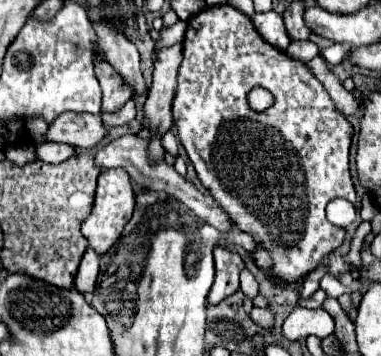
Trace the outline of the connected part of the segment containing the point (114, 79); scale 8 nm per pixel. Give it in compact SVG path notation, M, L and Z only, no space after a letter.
M99 57L99 69L97 69L97 79L101 83L103 91L103 103L101 103L101 113L115 113L121 109L129 99L131 99L131 89L123 85L123 79L103 57Z

